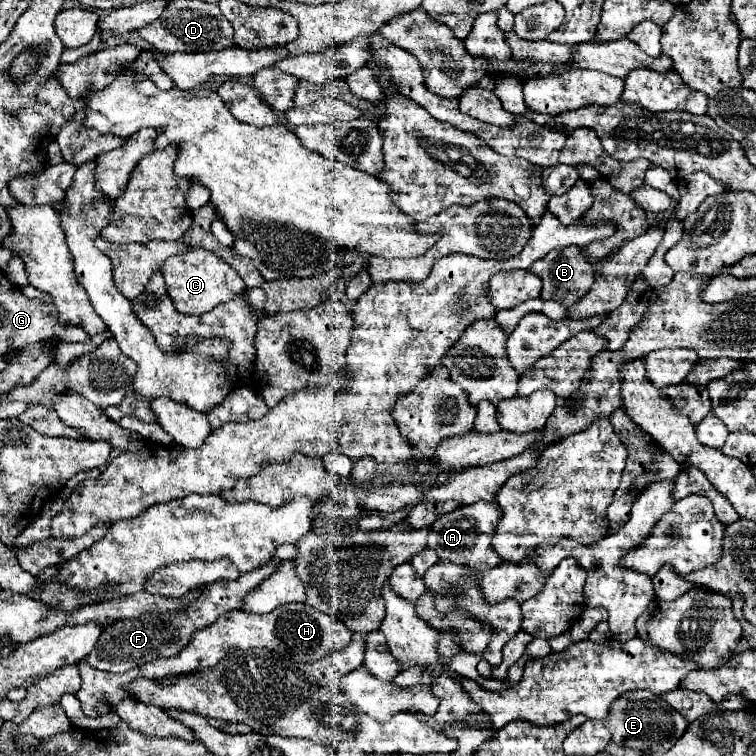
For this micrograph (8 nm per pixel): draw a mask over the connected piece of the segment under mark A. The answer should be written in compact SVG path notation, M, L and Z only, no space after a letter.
M478 501L468 507L458 507L452 513L442 515L440 519L436 519L436 523L430 525L432 535L428 535L428 547L432 547L440 555L440 559L448 559L448 563L460 563L472 569L484 569L484 567L492 569L502 561L492 551L490 545L498 519L500 519L500 507L496 503Z

